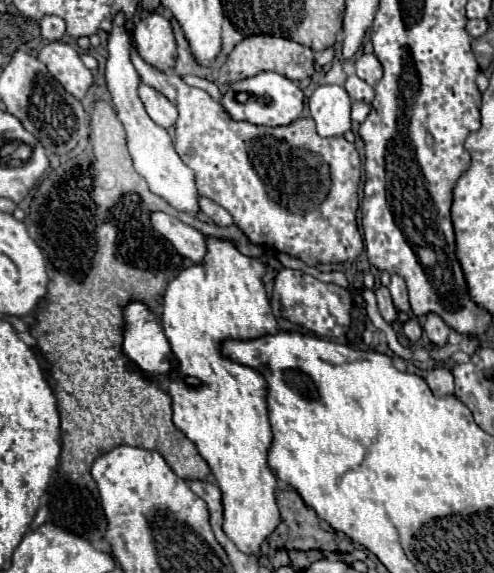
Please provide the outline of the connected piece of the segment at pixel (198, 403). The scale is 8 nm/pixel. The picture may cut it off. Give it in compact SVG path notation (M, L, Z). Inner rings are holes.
M204 235L206 239L206 255L200 263L194 263L186 269L182 269L178 273L178 277L174 281L168 283L166 287L166 293L164 293L164 303L162 303L162 325L164 325L164 333L170 341L170 347L174 351L174 357L178 361L178 369L172 377L172 383L170 383L170 397L172 397L172 409L174 409L174 425L196 445L198 453L204 457L204 461L208 463L210 467L210 473L214 475L214 481L216 485L220 487L222 491L222 505L224 505L224 533L232 539L232 543L242 551L242 553L248 553L248 555L258 555L260 553L260 547L262 543L276 531L276 527L280 525L280 513L278 513L278 505L276 505L276 499L274 499L274 489L276 489L276 477L272 475L268 463L266 463L266 451L272 443L272 431L270 431L270 423L268 423L268 411L266 411L266 381L264 377L254 371L252 367L246 367L246 365L240 365L240 363L234 363L230 359L224 359L220 355L220 345L224 339L254 339L254 337L262 337L262 335L268 335L268 333L276 333L278 331L278 325L276 325L276 319L272 315L272 309L270 309L270 301L268 301L268 295L266 295L266 289L264 289L264 283L262 283L262 277L266 275L266 269L268 269L268 263L260 261L260 259L246 257L242 255L236 245L224 237L210 237L210 235ZM186 375L194 375L202 381L200 387L188 387L182 377Z

